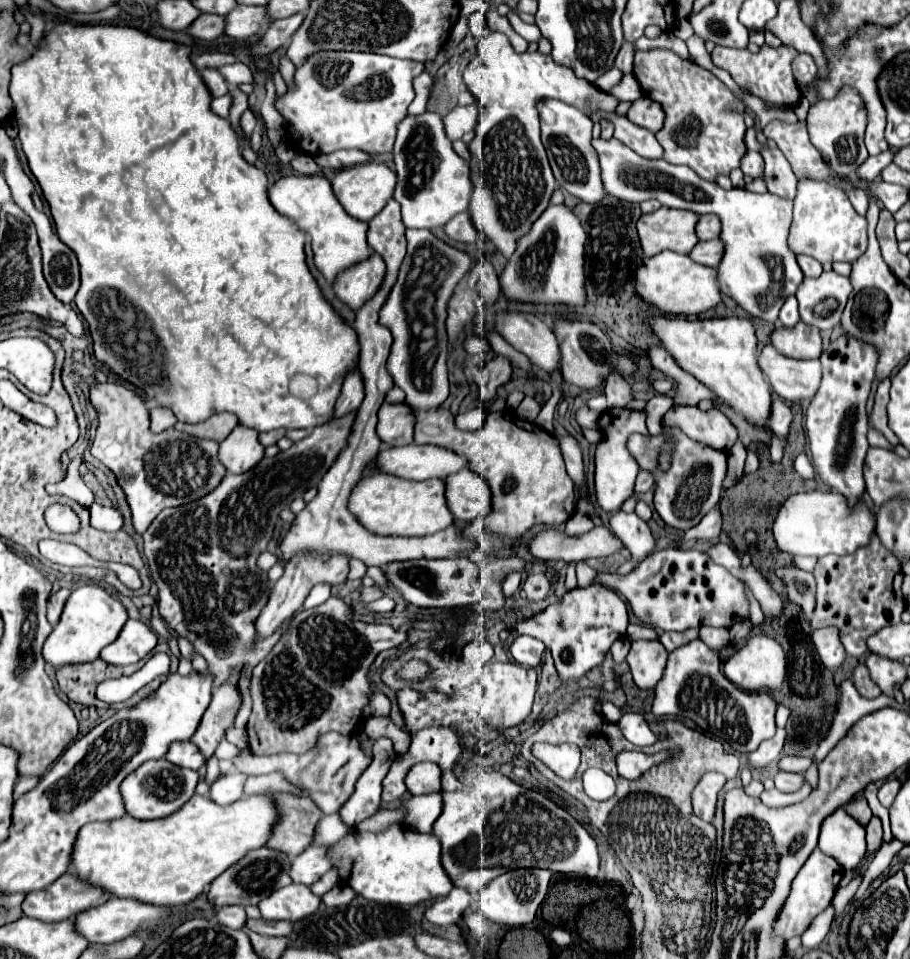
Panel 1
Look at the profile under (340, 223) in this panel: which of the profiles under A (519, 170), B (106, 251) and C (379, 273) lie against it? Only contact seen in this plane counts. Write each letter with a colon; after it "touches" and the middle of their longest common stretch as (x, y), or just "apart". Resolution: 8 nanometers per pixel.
A: apart
B: touches (285, 216)
C: touches (352, 267)

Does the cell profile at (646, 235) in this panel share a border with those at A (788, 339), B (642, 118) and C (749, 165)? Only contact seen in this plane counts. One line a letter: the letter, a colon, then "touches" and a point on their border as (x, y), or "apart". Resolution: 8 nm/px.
A: apart
B: apart
C: apart

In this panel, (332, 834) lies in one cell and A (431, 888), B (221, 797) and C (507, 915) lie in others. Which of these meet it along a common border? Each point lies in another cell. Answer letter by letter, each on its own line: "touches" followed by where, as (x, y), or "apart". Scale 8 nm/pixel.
A: touches (341, 837)
B: apart
C: apart

